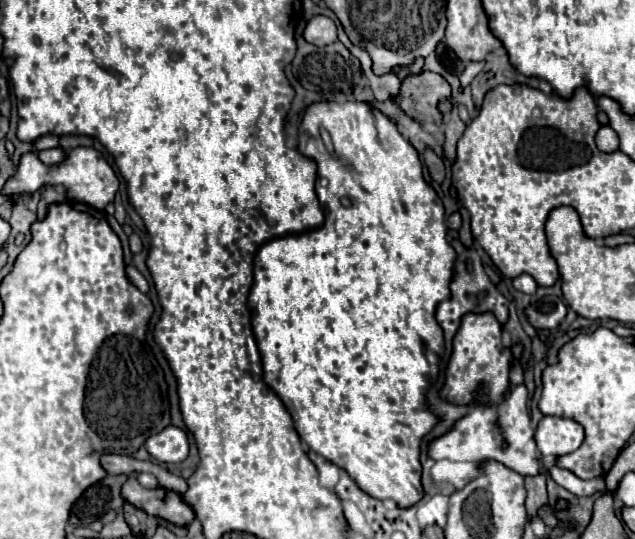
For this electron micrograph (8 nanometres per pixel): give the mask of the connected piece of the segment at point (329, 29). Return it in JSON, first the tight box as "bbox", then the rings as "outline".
{"bbox":[304,16,338,46],"outline":[[[314,16],[304,30],[304,38],[314,46],[328,46],[338,40],[336,24],[326,16]]]}

